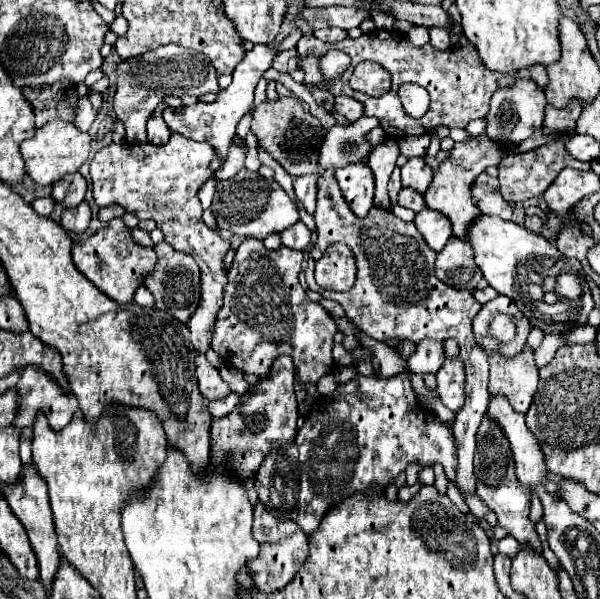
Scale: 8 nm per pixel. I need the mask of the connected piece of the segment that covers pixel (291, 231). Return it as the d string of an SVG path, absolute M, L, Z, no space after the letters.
M297 221L295 225L291 225L289 229L285 229L285 231L281 233L281 241L283 241L283 245L289 247L289 249L303 251L303 249L309 245L309 241L311 241L311 231L307 229L305 223Z

